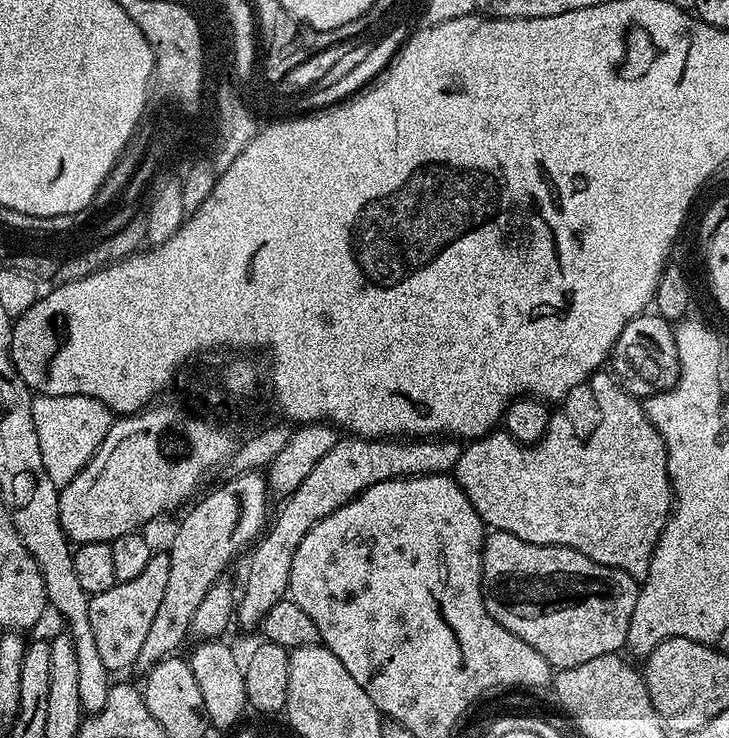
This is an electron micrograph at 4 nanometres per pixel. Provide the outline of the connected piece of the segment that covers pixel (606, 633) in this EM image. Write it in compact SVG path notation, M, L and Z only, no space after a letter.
M495 530L484 537L480 561L480 589L494 622L534 646L553 669L582 666L590 658L611 656L627 645L630 614L640 593L640 584L630 574L602 566L566 546L522 542L514 534Z

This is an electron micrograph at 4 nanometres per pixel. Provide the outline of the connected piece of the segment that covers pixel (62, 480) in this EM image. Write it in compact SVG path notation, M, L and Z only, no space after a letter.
M41 396L32 397L32 413L38 430L38 446L46 462L50 478L58 486L68 484L90 462L90 458L102 446L110 430L114 413L102 402L89 396Z

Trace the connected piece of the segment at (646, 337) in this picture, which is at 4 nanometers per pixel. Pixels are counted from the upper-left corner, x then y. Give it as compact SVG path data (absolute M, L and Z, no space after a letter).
M641 314L635 316L630 322L626 322L622 334L618 334L616 344L612 347L610 357L611 371L637 398L670 390L680 377L678 346L673 325L662 319L659 314L648 315Z

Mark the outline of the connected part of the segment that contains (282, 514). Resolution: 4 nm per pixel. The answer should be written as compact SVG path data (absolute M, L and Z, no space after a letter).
M349 435L337 439L314 470L289 496L283 497L280 509L275 509L266 531L255 541L251 549L252 561L248 564L248 577L244 580L244 593L239 593L234 616L244 630L263 625L270 606L288 596L290 562L294 562L294 550L306 538L306 534L319 520L334 514L334 510L350 502L370 486L387 480L401 480L407 476L447 476L455 469L460 457L461 441L455 438L385 438L366 440L362 436Z

